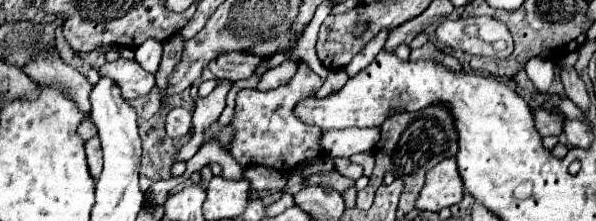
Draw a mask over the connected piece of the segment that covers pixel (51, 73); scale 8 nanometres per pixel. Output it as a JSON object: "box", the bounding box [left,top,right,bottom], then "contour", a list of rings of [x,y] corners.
{"box":[24,52,92,118],"contour":[[[56,52],[54,54],[38,54],[36,60],[24,68],[24,72],[32,80],[36,80],[44,86],[62,90],[76,102],[76,108],[84,114],[84,118],[90,116],[88,94],[90,94],[92,86],[90,86],[88,78],[82,76],[76,68],[64,64]]]}

